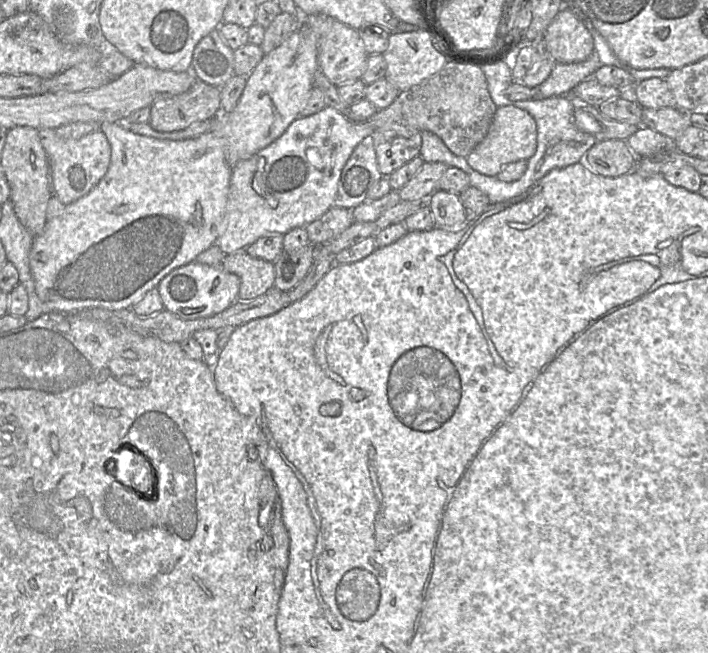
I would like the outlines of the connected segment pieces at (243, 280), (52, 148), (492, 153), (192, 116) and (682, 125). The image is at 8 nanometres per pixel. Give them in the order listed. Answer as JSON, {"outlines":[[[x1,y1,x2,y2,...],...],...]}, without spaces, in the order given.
{"outlines":[[[246,250,226,255,222,268,240,278,239,300,252,300,274,286,274,263,252,257]],[[42,128,39,138,46,151,53,194,68,205,88,194,106,174,111,161,111,146,106,135,101,131,94,131,80,139,60,138,55,129]],[[512,105,497,107,484,139,466,157,469,166,480,174,495,177,507,164,529,160,537,146,537,126,525,110]],[[195,80,186,92,154,102,149,124,159,132,182,130,193,123,211,120,220,109,220,88]],[[676,107,643,108,641,125,657,131,671,141,691,125,689,115]]]}

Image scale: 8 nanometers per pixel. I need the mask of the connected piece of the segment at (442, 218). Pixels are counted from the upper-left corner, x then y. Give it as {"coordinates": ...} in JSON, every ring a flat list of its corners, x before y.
{"coordinates":[[436,190,428,198,435,227,459,231,467,223,467,214,458,194]]}

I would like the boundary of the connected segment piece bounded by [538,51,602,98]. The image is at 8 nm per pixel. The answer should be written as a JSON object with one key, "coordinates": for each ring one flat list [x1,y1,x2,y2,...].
{"coordinates":[[595,51,582,62,556,63,547,79,538,86,541,97,568,94,582,80,593,77,601,65]]}

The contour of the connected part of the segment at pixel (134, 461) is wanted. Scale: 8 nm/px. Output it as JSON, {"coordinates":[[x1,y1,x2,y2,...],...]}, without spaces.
{"coordinates":[[122,448,116,455,117,467,115,475,122,484,132,487,140,492,147,492,155,488,154,482,149,482,151,464,141,458,134,451]]}

